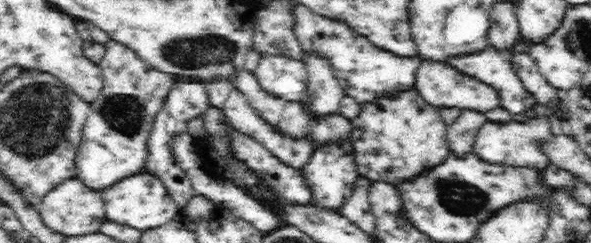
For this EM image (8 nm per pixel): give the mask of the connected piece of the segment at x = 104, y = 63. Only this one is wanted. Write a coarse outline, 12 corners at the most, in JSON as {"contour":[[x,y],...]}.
{"contour":[[110,38],[77,177],[100,190],[144,170],[177,75]]}

